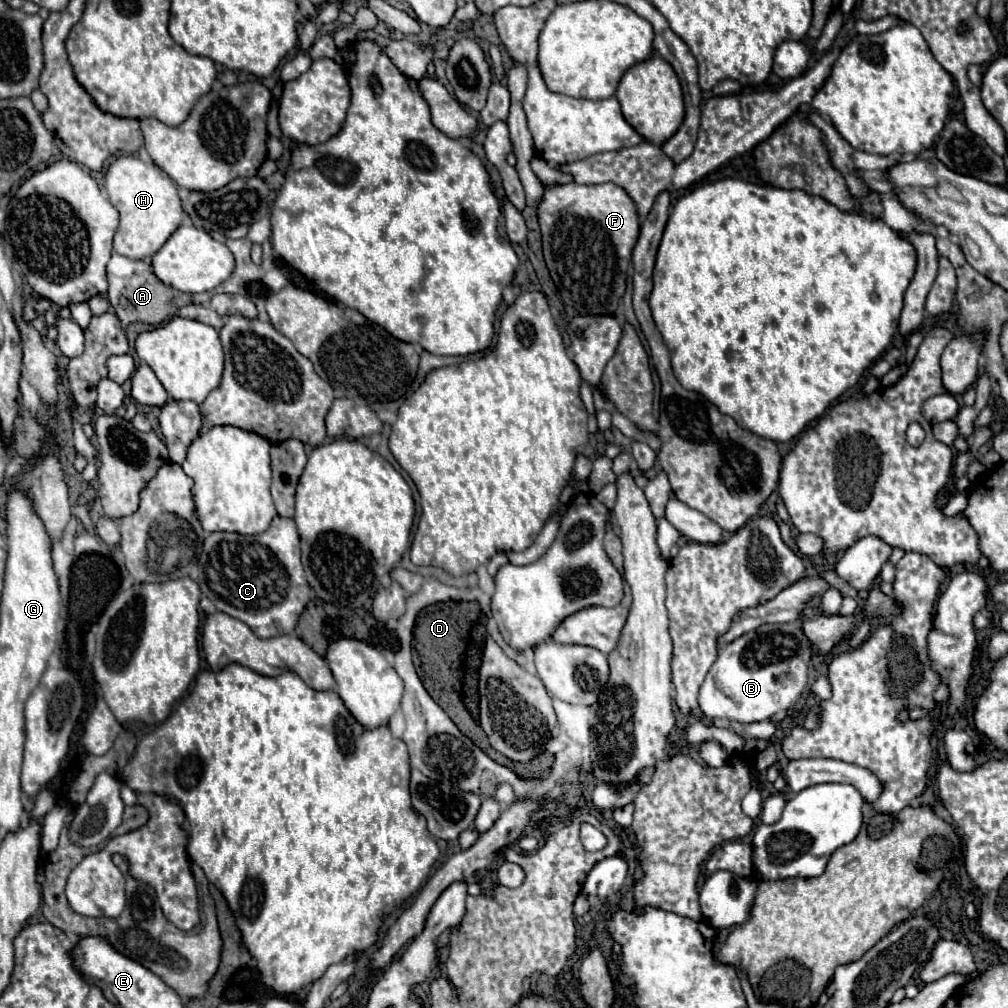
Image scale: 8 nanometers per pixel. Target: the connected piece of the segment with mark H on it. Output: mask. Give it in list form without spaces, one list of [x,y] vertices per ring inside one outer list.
[[[121,155],[109,165],[105,189],[111,205],[119,211],[119,227],[113,239],[113,249],[119,255],[151,259],[185,217],[175,183],[155,163],[145,163],[137,155]]]

